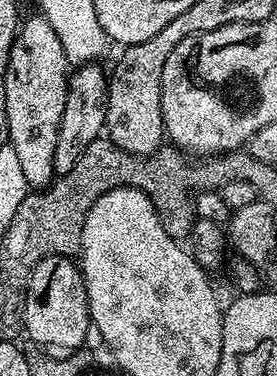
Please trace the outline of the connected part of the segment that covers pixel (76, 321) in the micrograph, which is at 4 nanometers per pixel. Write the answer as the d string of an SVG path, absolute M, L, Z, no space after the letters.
M47 256L34 266L26 290L23 331L33 340L33 345L56 354L78 352L85 347L84 339L90 332L88 295L84 285L84 273L77 261L66 256Z

